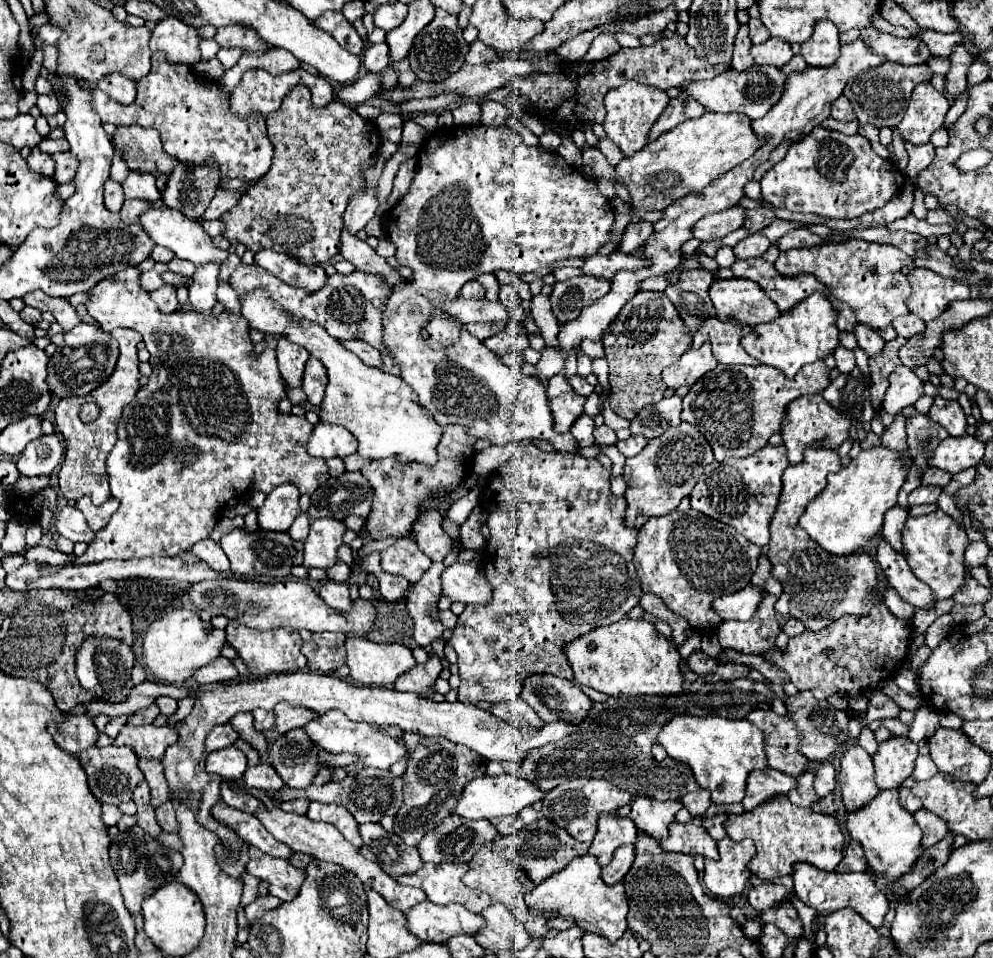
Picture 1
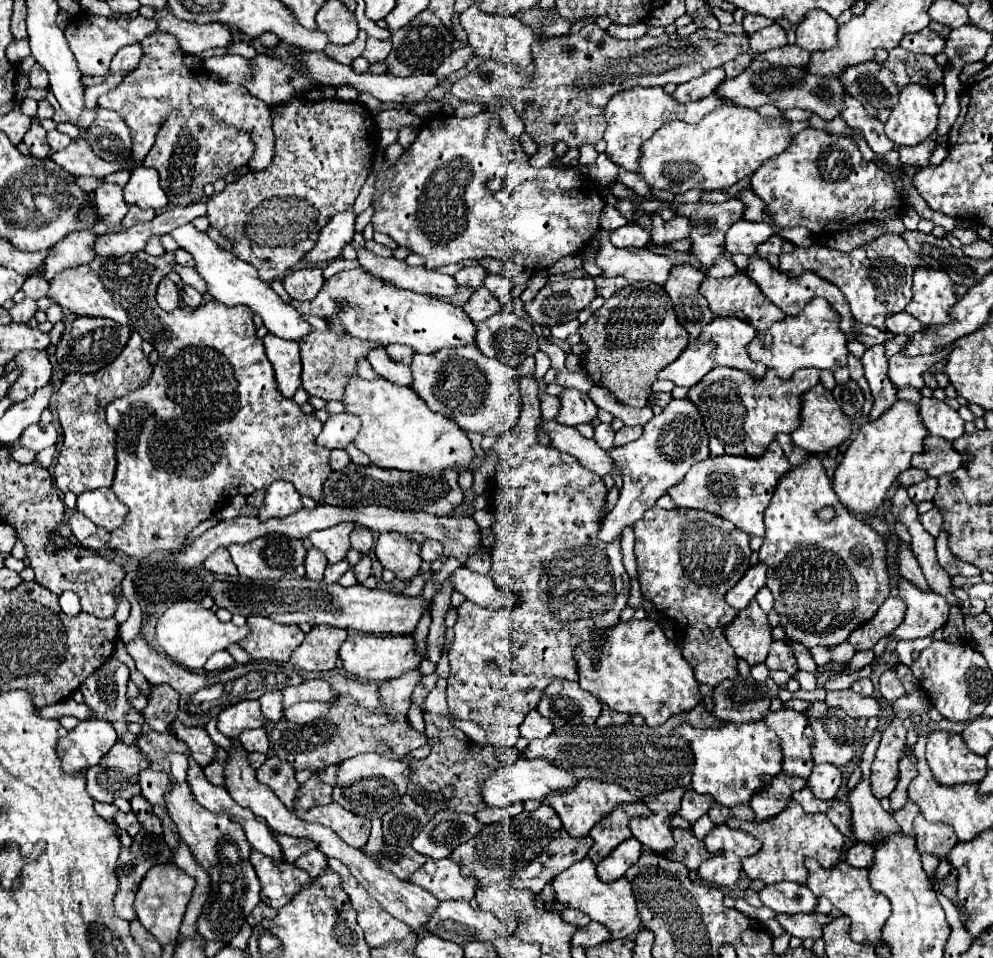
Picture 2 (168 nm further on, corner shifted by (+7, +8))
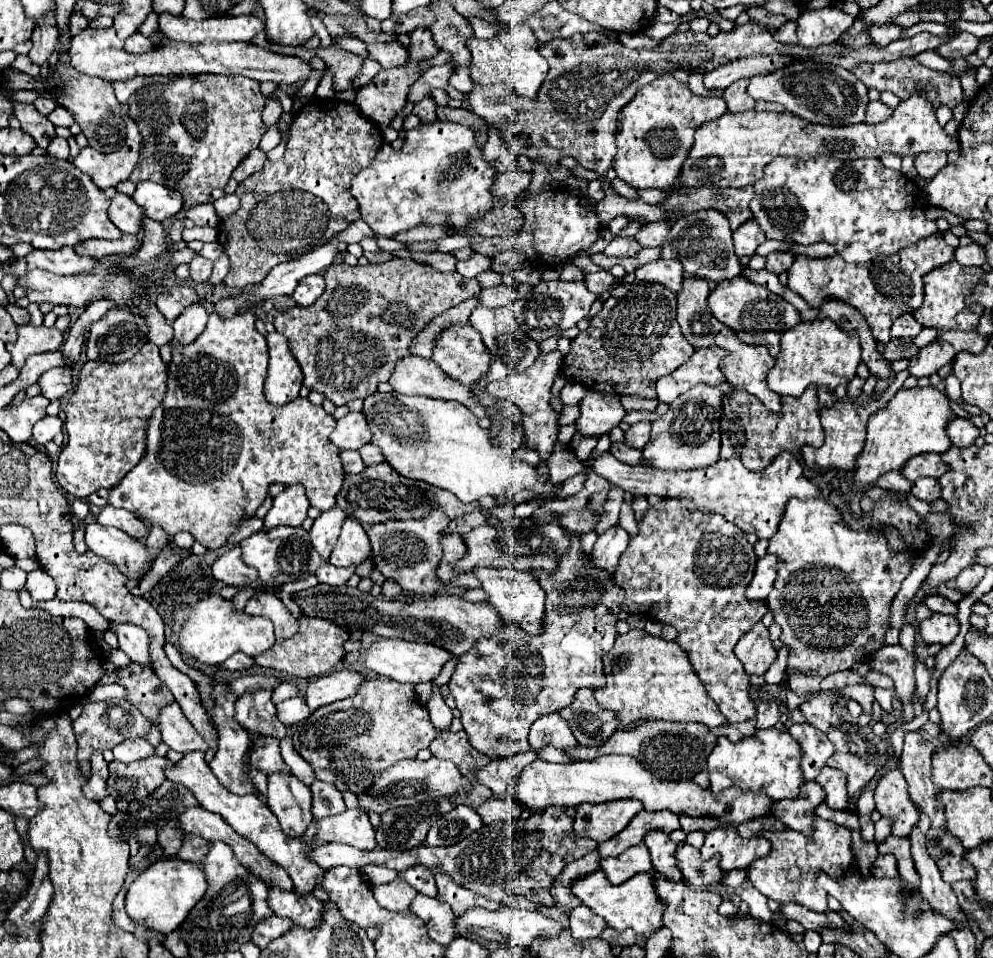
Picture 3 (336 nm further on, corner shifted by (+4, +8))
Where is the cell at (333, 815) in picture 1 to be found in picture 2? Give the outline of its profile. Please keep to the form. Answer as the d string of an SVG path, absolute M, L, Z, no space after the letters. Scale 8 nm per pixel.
M331 801L329 805L313 807L303 817L307 821L317 821L321 825L331 827L347 845L357 847L357 849L361 849L369 839L369 831L371 831L369 819L361 819L359 815L353 815L351 811L345 811L335 801Z

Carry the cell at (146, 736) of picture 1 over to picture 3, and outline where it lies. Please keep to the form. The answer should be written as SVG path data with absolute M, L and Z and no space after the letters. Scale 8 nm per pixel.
M194 751L194 753L186 753L184 759L180 763L176 763L172 769L166 771L166 777L170 781L182 783L186 785L196 799L200 799L200 805L212 813L218 813L222 819L226 819L226 823L230 827L234 827L242 837L250 839L268 859L276 861L278 865L282 865L288 873L288 877L294 881L296 891L300 891L300 895L304 895L304 891L314 891L314 887L322 881L324 877L324 869L308 859L308 845L302 839L292 839L288 835L284 835L276 815L270 811L270 807L258 799L256 795L232 795L210 771L208 763L204 761L204 753Z

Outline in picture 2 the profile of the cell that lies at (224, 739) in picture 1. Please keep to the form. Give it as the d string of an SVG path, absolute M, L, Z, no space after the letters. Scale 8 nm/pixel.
M241 701L223 709L217 717L217 729L229 739L237 739L239 733L247 727L263 727L265 723L267 721L259 711L257 701Z

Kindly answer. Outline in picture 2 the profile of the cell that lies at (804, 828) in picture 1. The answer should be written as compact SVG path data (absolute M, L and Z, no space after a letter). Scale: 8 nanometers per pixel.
M793 799L791 803L787 803L785 811L781 811L773 819L765 821L729 819L727 827L743 829L761 839L763 843L761 851L743 859L743 871L747 873L749 879L761 879L765 883L779 883L779 881L805 883L807 877L807 869L803 865L805 857L817 859L821 867L833 867L841 859L845 845L845 837L841 835L841 831L823 813L805 813L803 807Z

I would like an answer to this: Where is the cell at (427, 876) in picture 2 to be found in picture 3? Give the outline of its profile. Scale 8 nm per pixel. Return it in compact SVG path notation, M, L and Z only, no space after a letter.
M442 873L436 875L436 887L438 887L438 899L442 903L448 903L456 917L472 907L484 907L488 911L496 911L500 907L496 901L490 901L486 897L480 897L480 895L460 887L460 885L456 885L452 879L448 879Z

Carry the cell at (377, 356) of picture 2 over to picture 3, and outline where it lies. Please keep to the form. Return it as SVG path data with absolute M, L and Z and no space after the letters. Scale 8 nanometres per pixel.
M406 357L406 359L402 359L396 365L396 369L394 369L392 377L390 377L390 385L400 395L422 395L422 397L432 397L432 399L454 399L454 401L458 401L458 403L462 403L466 407L470 403L470 411L472 413L476 411L476 415L480 417L482 425L488 427L488 423L490 423L488 417L486 417L486 409L474 399L470 387L466 387L466 385L450 379L444 371L440 371L440 367L432 359L424 359L424 357Z

